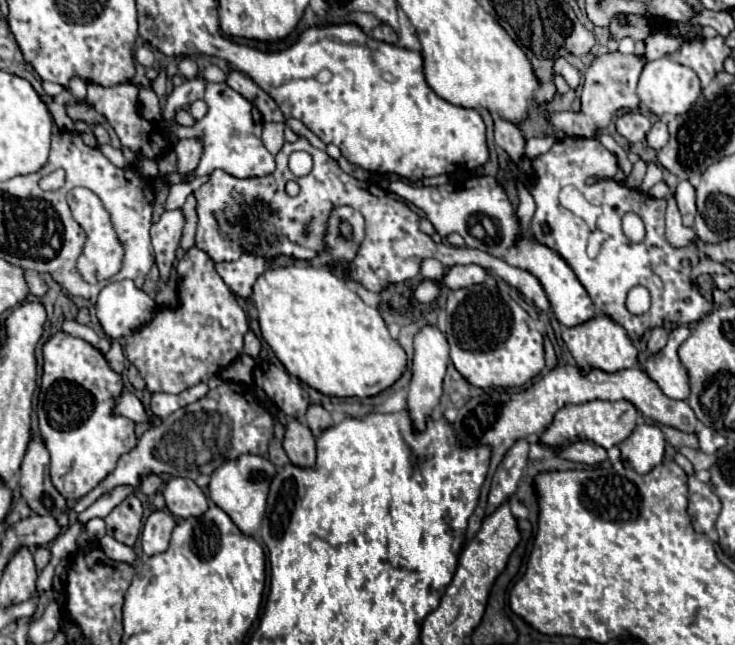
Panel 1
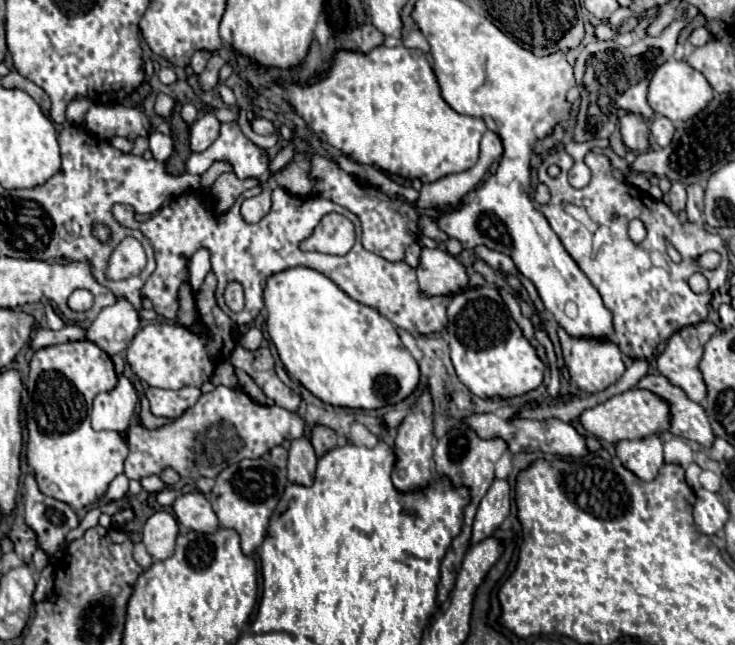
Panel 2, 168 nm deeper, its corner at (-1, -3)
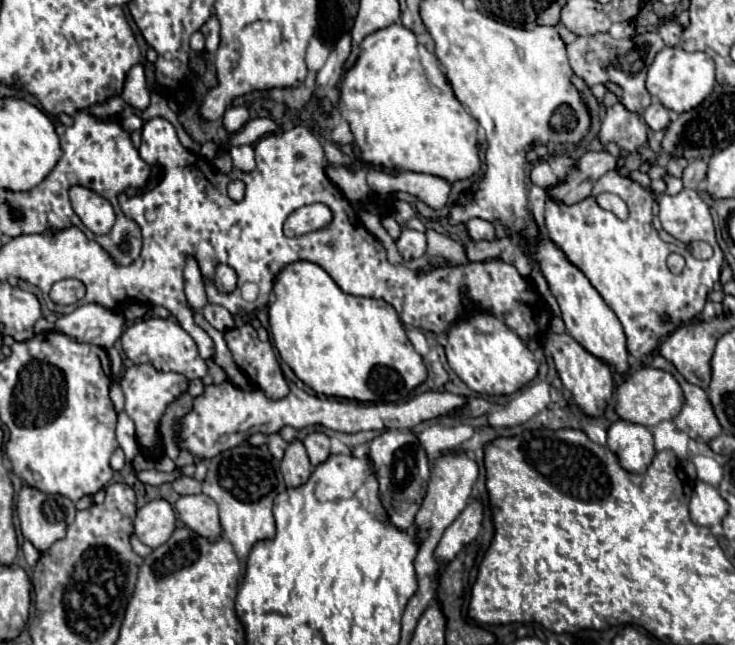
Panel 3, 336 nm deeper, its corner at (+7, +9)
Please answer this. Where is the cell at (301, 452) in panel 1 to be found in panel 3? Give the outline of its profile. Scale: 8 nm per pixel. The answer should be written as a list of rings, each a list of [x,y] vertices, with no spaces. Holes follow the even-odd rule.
[[[300,440],[290,442],[290,446],[286,448],[286,454],[282,458],[280,470],[282,470],[286,486],[290,486],[290,488],[296,488],[308,480],[308,476],[312,474],[312,466],[310,466],[308,454],[306,454],[306,448]]]

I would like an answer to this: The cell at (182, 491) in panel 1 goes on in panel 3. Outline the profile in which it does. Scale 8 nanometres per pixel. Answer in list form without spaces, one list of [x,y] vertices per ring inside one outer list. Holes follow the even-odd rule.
[[[204,494],[196,496],[180,496],[176,502],[176,512],[180,520],[192,528],[196,534],[208,538],[208,540],[220,540],[222,538],[222,528],[220,528],[220,518],[218,518],[218,508],[216,502]]]

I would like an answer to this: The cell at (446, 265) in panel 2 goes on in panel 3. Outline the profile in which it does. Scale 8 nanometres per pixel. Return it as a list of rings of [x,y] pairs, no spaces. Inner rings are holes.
[[[402,230],[400,236],[394,240],[398,246],[398,252],[404,256],[404,260],[412,260],[412,258],[420,258],[426,254],[426,234],[418,232],[418,230]]]

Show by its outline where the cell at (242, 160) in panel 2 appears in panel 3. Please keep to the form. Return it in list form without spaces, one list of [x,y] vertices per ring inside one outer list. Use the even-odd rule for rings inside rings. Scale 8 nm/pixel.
[[[232,146],[230,148],[234,168],[256,168],[252,146]]]

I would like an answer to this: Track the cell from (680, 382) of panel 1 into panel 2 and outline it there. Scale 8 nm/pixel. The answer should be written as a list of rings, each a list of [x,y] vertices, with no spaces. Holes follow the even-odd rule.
[[[700,322],[700,324],[694,324],[694,326],[686,326],[682,330],[678,330],[676,334],[670,336],[668,344],[666,344],[666,350],[658,356],[656,360],[656,366],[658,366],[658,372],[670,380],[670,384],[678,386],[680,390],[686,392],[686,396],[694,402],[702,402],[706,398],[706,384],[702,380],[702,374],[698,370],[698,362],[702,358],[702,348],[704,344],[708,342],[708,338],[712,334],[716,334],[718,328],[712,324],[712,322]]]

